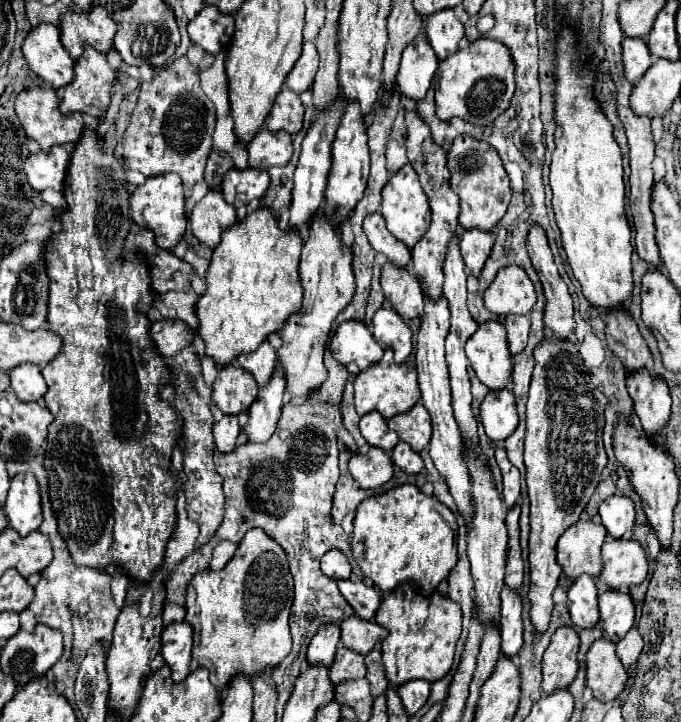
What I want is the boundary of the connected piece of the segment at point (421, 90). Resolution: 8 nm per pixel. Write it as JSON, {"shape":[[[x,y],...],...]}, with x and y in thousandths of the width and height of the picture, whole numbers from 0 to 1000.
{"shape":[[[612,47],[612,53],[595,66],[589,80],[589,91],[583,100],[586,127],[606,141],[624,136],[627,125],[633,122],[633,111],[642,97],[642,78],[630,69],[624,58],[624,47]]]}

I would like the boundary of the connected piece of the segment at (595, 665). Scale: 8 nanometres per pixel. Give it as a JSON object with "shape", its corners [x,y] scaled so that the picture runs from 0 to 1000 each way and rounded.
{"shape":[[[888,884],[871,889],[862,903],[862,950],[883,972],[903,970],[924,945],[924,931],[906,909],[903,889]]]}

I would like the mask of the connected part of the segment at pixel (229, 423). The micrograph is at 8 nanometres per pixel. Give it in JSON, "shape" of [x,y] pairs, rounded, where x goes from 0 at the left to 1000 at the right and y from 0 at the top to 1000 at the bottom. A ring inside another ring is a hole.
{"shape":[[[327,576],[322,584],[316,584],[313,590],[313,607],[316,607],[316,618],[325,626],[339,626],[348,618],[348,607],[354,601],[354,590],[351,582],[345,576]]]}

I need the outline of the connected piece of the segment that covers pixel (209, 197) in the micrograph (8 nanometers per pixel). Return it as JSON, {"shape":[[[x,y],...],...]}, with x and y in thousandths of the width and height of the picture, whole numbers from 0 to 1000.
{"shape":[[[307,263],[278,299],[283,327],[307,343],[316,343],[325,335],[327,319],[333,319],[345,307],[345,288],[327,277],[327,269],[322,263]]]}

